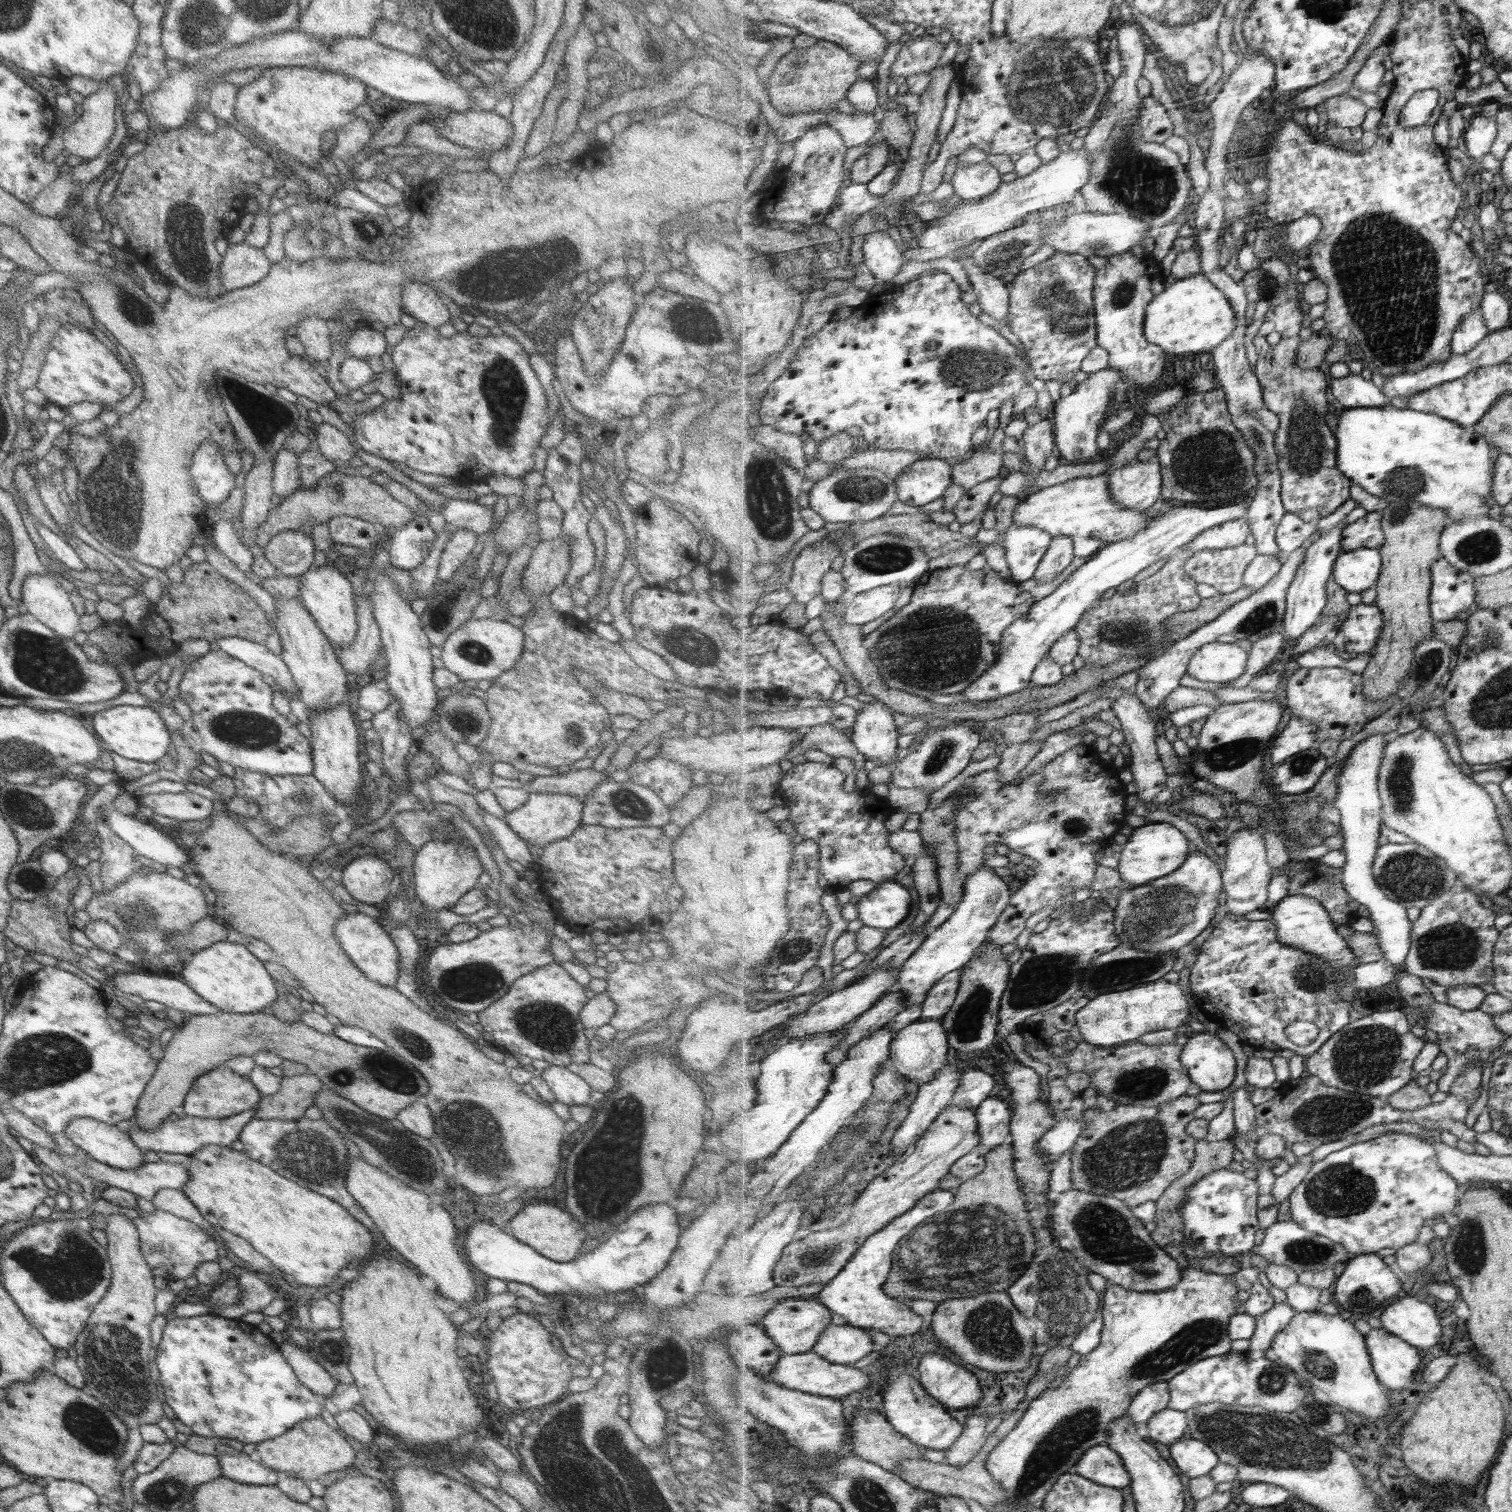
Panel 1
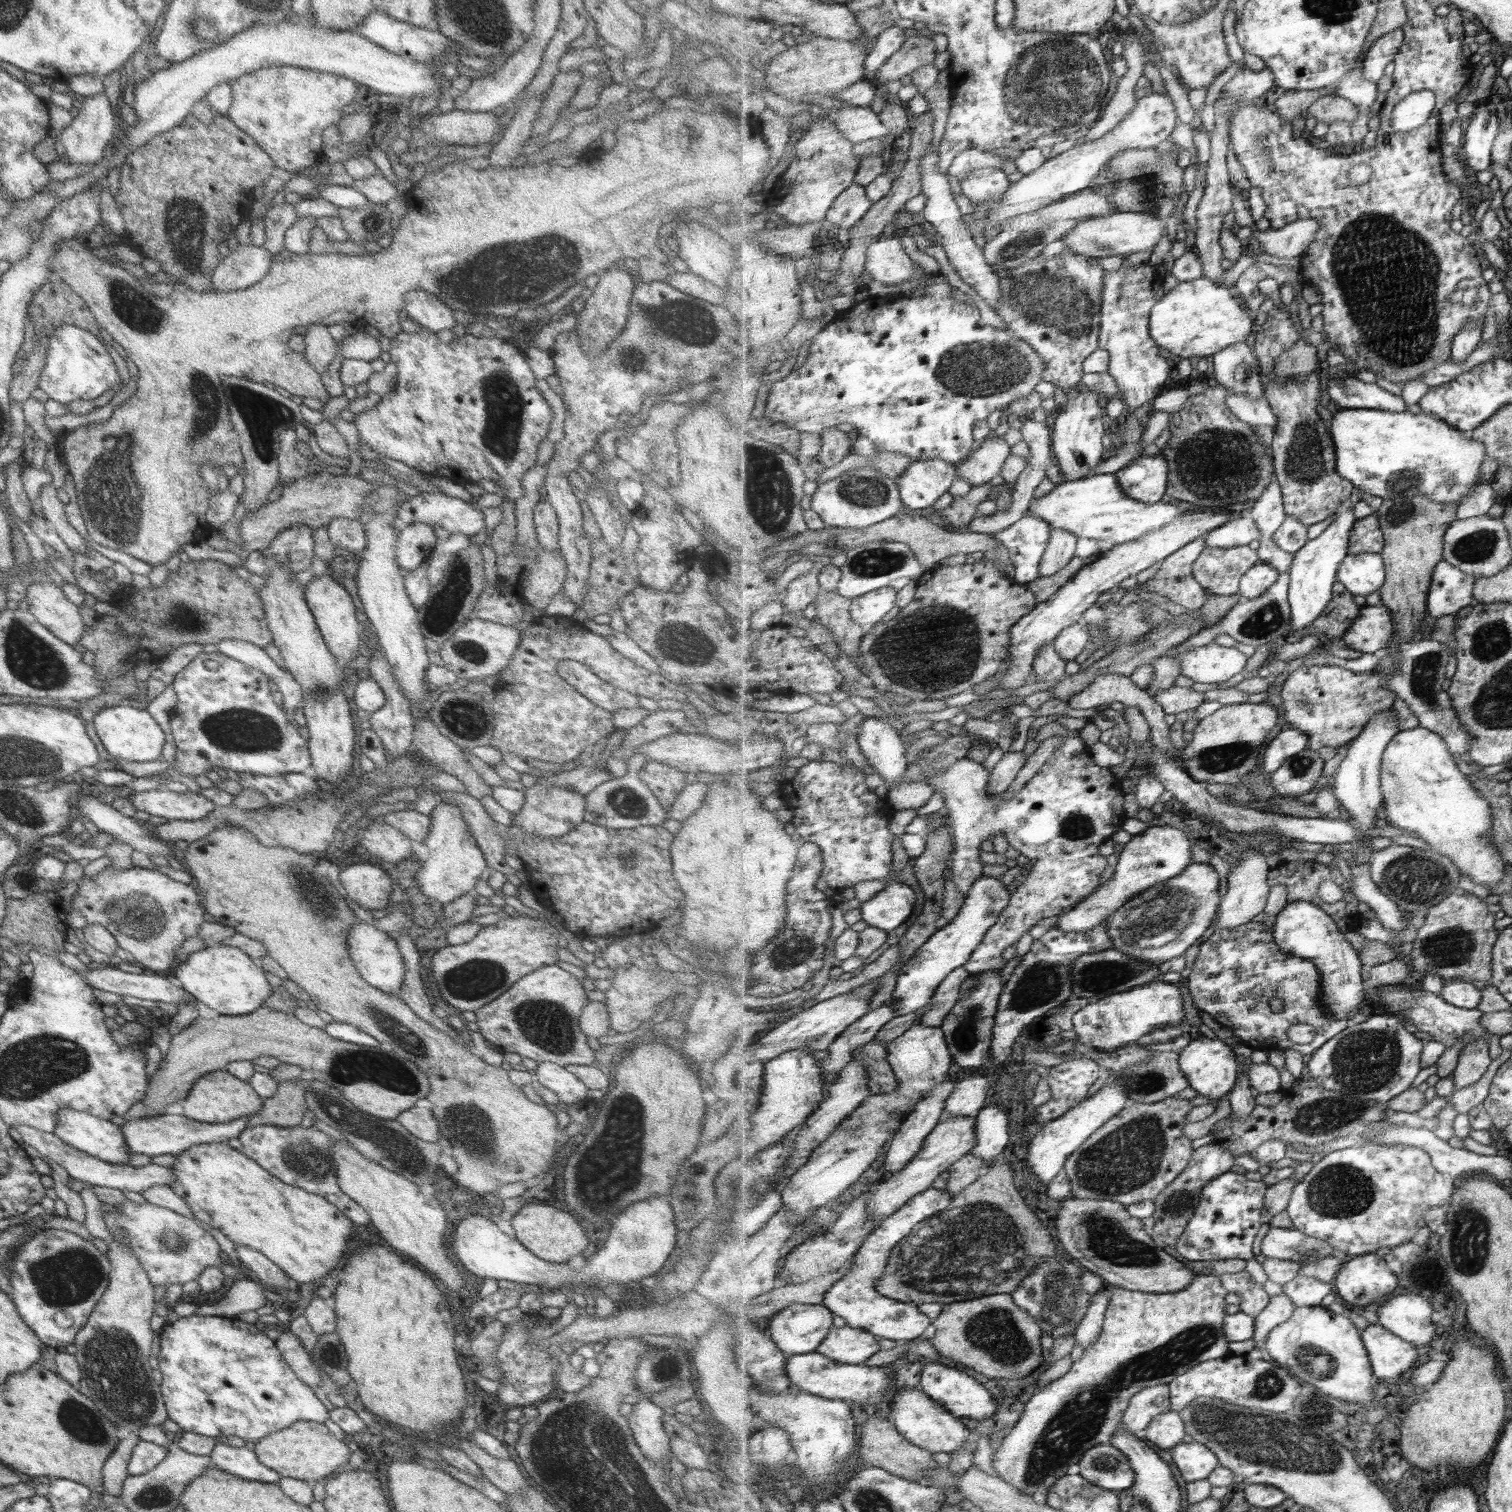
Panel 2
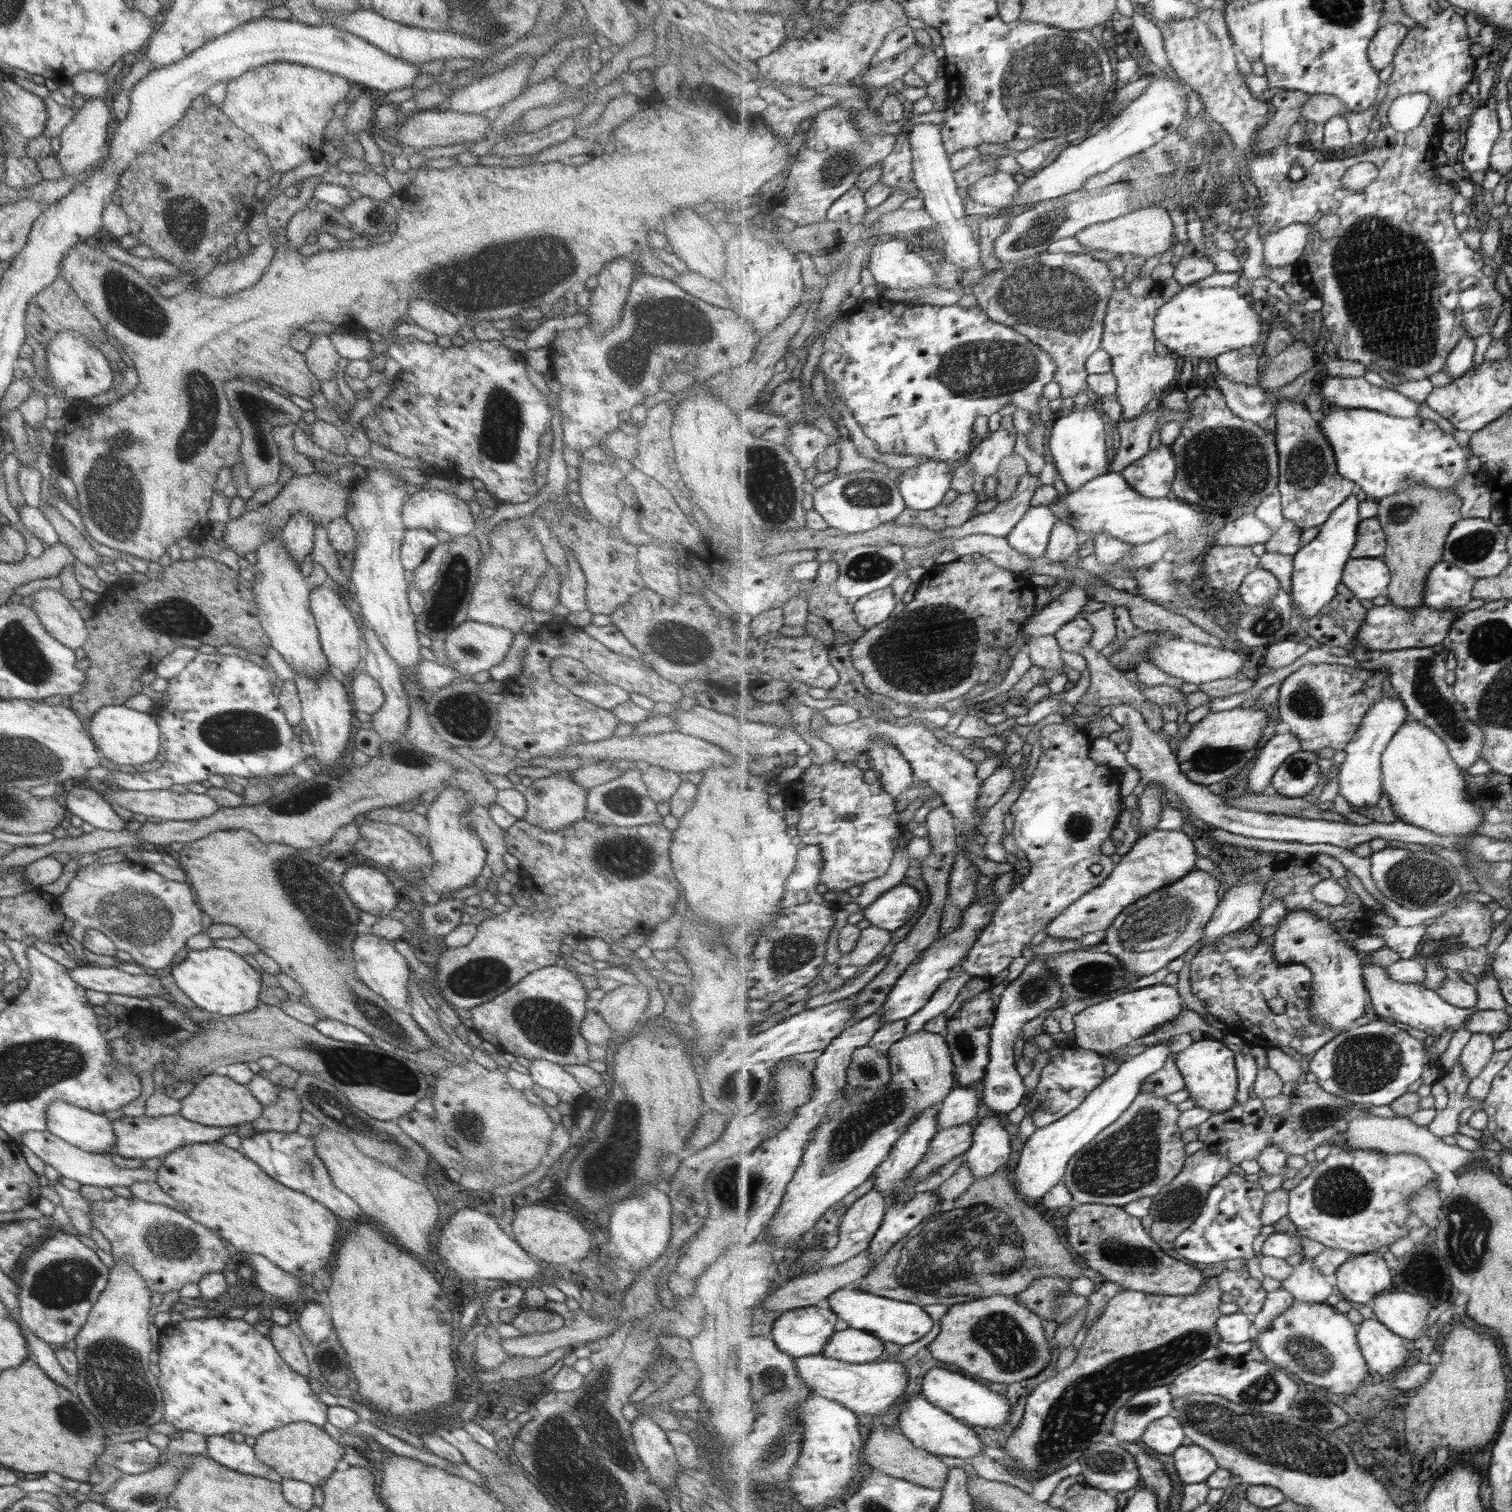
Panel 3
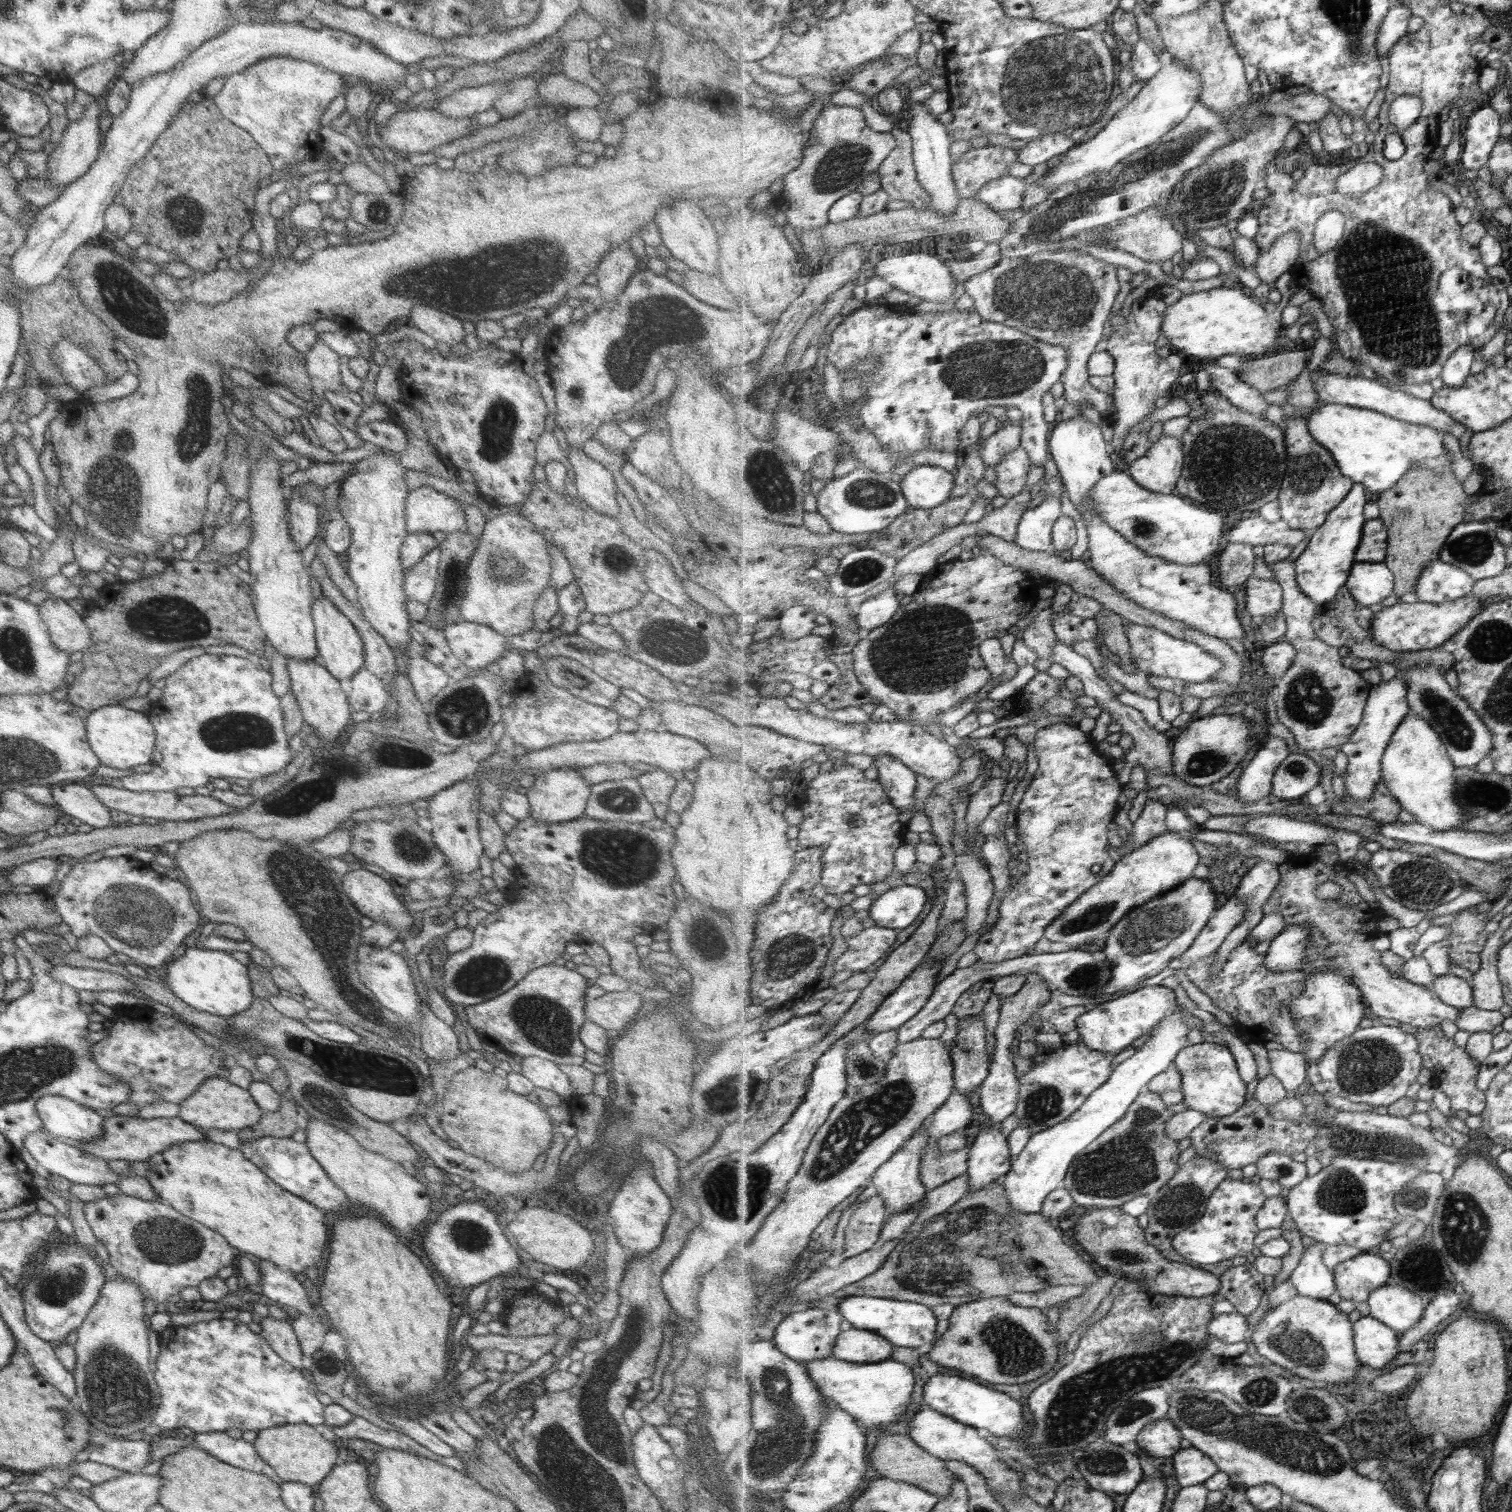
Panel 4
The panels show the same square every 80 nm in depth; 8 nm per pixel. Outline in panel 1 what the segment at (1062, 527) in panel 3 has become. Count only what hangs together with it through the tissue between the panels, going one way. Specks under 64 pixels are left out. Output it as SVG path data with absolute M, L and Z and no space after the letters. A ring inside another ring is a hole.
M1055 536L1046 552L1034 580L1040 583L1051 582L1063 574L1075 560L1076 546L1071 536Z

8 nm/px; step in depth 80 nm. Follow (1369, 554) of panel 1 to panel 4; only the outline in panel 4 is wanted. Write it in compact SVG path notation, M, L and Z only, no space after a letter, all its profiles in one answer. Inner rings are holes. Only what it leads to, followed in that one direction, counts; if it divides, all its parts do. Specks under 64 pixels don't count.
M1355 561L1346 587L1364 607L1379 604L1395 592L1395 575L1387 563Z

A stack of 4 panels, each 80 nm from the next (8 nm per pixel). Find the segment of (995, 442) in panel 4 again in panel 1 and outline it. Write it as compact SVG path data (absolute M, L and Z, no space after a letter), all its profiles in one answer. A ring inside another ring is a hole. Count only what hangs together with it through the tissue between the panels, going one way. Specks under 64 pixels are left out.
M987 444L975 448L973 453L966 457L963 461L952 466L952 477L954 484L960 484L965 490L971 490L975 485L994 479L1000 476L1001 468L1004 466L1004 454L1002 449L996 451L986 451Z

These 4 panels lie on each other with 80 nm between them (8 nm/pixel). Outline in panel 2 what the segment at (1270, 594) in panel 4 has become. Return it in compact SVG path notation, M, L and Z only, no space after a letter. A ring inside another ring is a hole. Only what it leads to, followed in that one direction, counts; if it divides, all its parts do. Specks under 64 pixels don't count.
M1259 561L1248 570L1242 578L1240 592L1248 599L1259 598L1265 594L1275 581L1279 578L1280 572L1268 562Z

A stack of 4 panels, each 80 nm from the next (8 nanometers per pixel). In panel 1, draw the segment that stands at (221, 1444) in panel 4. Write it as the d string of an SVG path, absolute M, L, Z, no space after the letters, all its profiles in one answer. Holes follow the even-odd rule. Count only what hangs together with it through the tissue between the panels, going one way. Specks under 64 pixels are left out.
M242 1451L237 1455L221 1455L217 1453L218 1465L222 1476L249 1486L273 1486L278 1473L263 1466L254 1455Z

